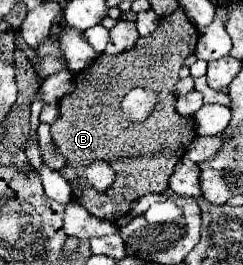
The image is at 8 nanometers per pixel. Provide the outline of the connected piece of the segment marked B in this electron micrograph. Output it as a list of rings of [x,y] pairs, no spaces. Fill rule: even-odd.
[[[161,18],[157,30],[145,38],[139,38],[137,44],[127,52],[121,54],[101,54],[97,56],[89,68],[81,70],[75,74],[73,84],[75,90],[67,96],[63,96],[59,100],[61,106],[61,116],[59,120],[51,126],[51,136],[53,142],[57,144],[57,152],[65,158],[65,168],[61,168],[61,176],[67,178],[69,184],[77,184],[77,188],[81,190],[81,196],[77,198],[93,216],[101,218],[101,220],[109,220],[115,222],[121,216],[125,216],[129,212],[131,202],[135,202],[137,198],[151,194],[151,192],[163,192],[169,186],[169,176],[173,174],[175,164],[185,156],[187,146],[191,144],[191,140],[195,138],[195,120],[177,114],[175,110],[175,82],[179,80],[179,70],[183,66],[183,60],[195,52],[195,44],[197,44],[197,30],[195,26],[189,22],[189,18]],[[131,88],[149,88],[157,94],[157,104],[153,108],[153,112],[149,114],[147,120],[141,122],[131,122],[125,118],[125,114],[121,112],[121,100],[123,96],[131,90]],[[93,162],[107,162],[117,178],[113,180],[113,184],[105,190],[105,192],[97,192],[91,188],[91,184],[85,180],[85,168]]]

